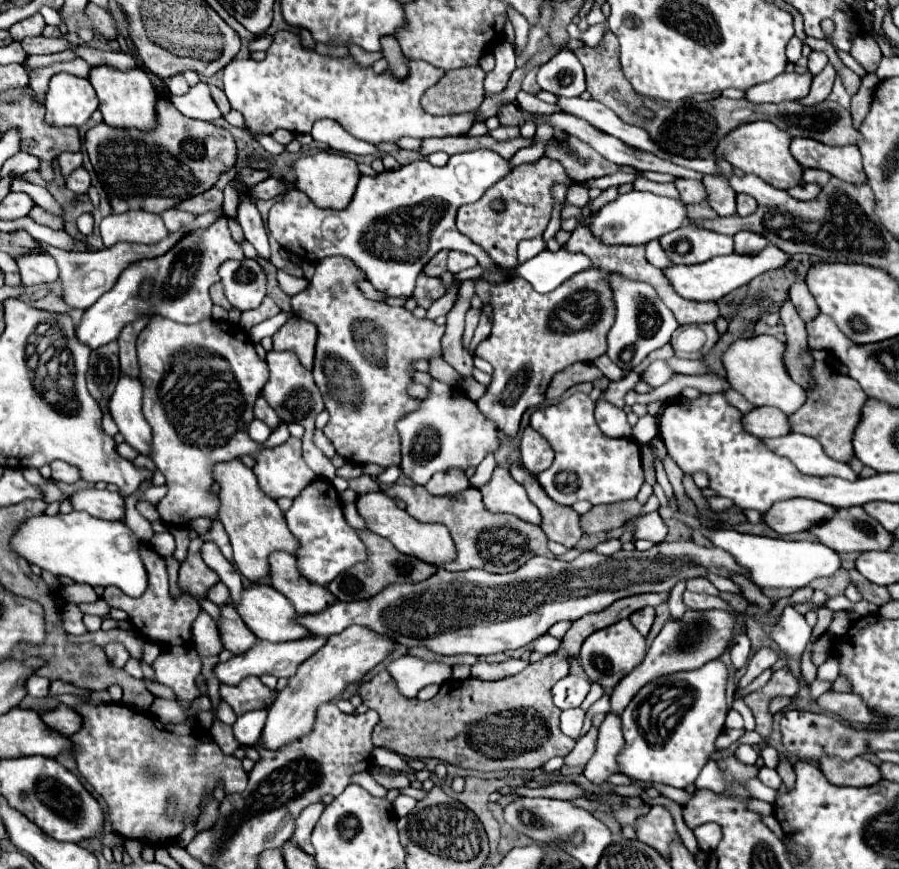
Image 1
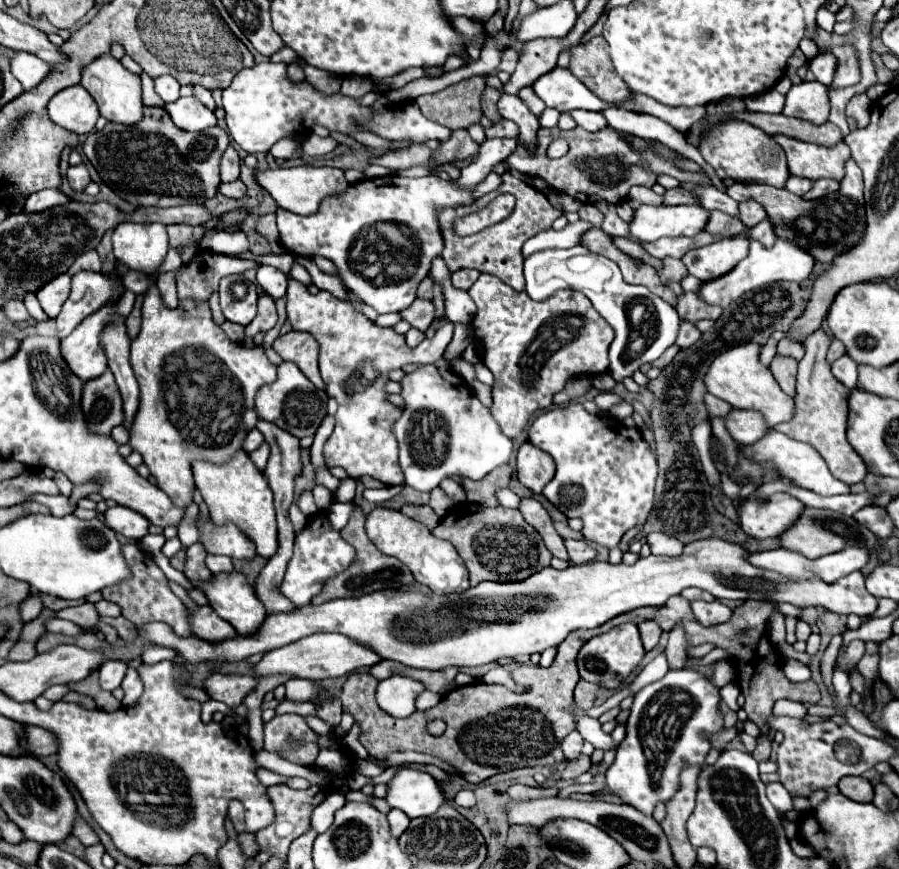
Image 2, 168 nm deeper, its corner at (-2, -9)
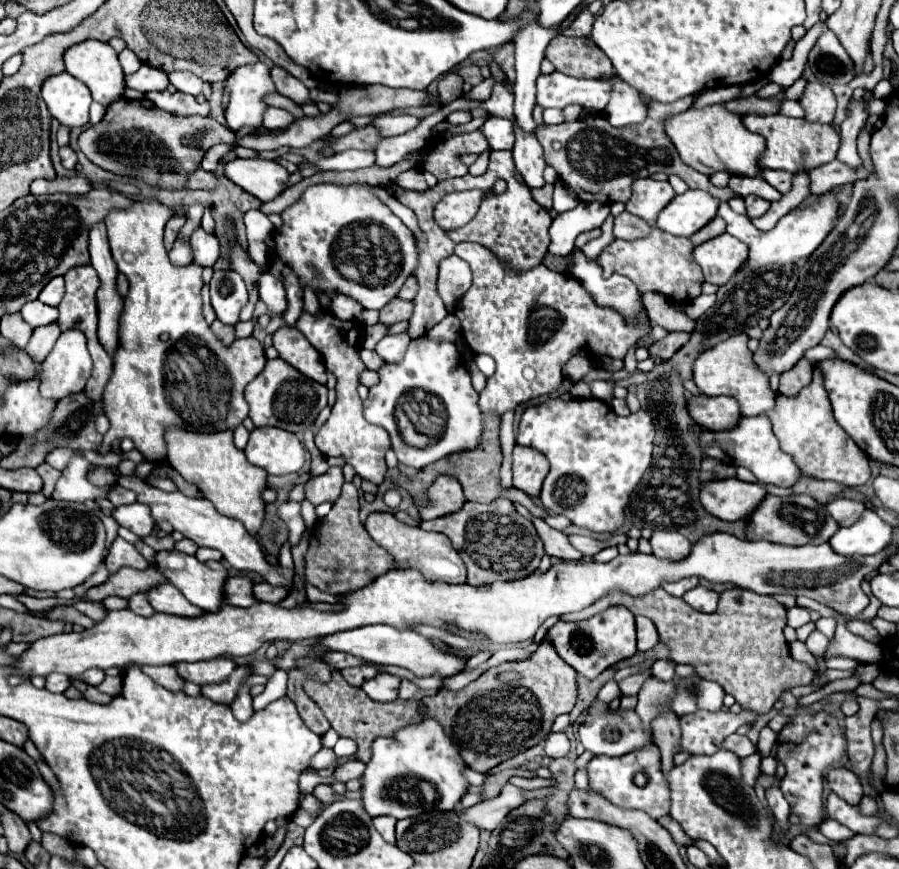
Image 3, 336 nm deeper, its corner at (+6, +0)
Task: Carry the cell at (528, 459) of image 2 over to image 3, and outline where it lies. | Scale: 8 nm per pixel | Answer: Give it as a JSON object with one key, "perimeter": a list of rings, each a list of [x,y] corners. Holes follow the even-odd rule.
{"perimeter":[[[515,444],[513,448],[513,488],[523,490],[529,496],[539,496],[549,462],[541,452]]]}

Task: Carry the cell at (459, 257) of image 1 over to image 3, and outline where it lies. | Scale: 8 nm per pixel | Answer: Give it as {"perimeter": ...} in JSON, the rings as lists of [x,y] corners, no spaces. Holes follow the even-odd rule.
{"perimeter":[[[455,254],[445,258],[439,266],[439,282],[437,282],[437,292],[449,312],[455,310],[457,302],[461,300],[461,294],[469,290],[471,286],[471,270],[469,264],[457,258]]]}

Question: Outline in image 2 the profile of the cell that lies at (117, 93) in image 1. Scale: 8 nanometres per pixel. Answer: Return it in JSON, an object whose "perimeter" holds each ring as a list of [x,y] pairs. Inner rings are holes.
{"perimeter":[[[101,55],[93,63],[83,69],[81,85],[91,93],[91,97],[99,103],[99,113],[107,121],[133,125],[143,119],[143,97],[141,97],[141,79],[139,75],[127,71],[115,57]]]}

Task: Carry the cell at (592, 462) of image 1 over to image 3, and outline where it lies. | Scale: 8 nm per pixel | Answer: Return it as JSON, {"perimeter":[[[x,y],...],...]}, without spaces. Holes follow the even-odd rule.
{"perimeter":[[[551,398],[539,406],[529,406],[517,432],[517,444],[539,450],[551,464],[539,496],[543,506],[593,532],[621,528],[629,496],[651,466],[653,440],[655,424],[645,410],[619,416],[607,402],[597,398],[573,398],[567,402]]]}

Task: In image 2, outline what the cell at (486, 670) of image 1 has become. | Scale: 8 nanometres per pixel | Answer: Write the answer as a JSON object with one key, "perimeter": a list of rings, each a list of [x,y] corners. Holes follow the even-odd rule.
{"perimeter":[[[497,665],[497,667],[493,667],[491,671],[487,671],[483,677],[481,677],[481,681],[483,683],[497,683],[497,685],[505,685],[505,687],[509,687],[511,683],[513,683],[513,677],[511,677],[511,673],[505,669],[505,667],[501,667],[501,665]]]}

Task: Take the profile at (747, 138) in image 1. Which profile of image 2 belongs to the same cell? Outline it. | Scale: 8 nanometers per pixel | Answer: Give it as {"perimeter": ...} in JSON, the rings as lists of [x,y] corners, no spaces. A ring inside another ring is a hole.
{"perimeter":[[[733,119],[713,127],[701,141],[699,151],[721,179],[731,177],[743,183],[753,181],[753,183],[773,185],[773,187],[785,187],[785,179],[789,177],[787,159],[785,153],[781,151],[781,145],[771,135],[767,135],[759,127],[753,127],[751,123]]]}

